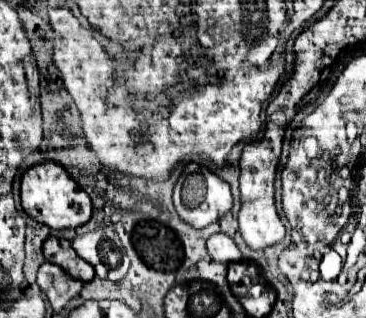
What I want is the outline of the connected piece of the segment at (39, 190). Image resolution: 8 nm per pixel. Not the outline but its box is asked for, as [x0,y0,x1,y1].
[21,161,91,229]

